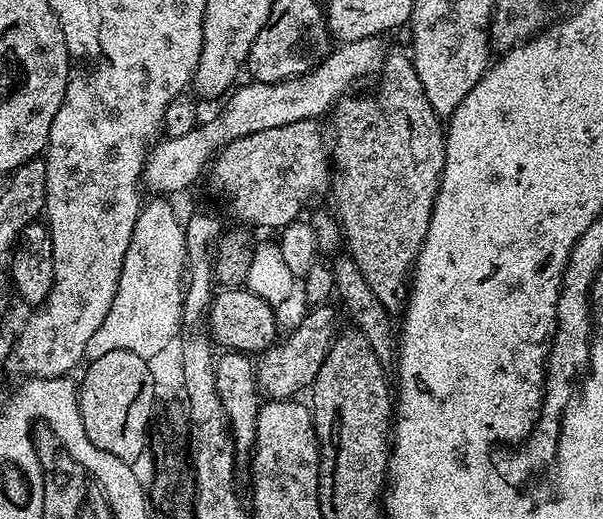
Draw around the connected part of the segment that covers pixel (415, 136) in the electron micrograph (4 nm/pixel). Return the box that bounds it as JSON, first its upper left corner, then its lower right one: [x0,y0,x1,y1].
[331,54,445,313]

